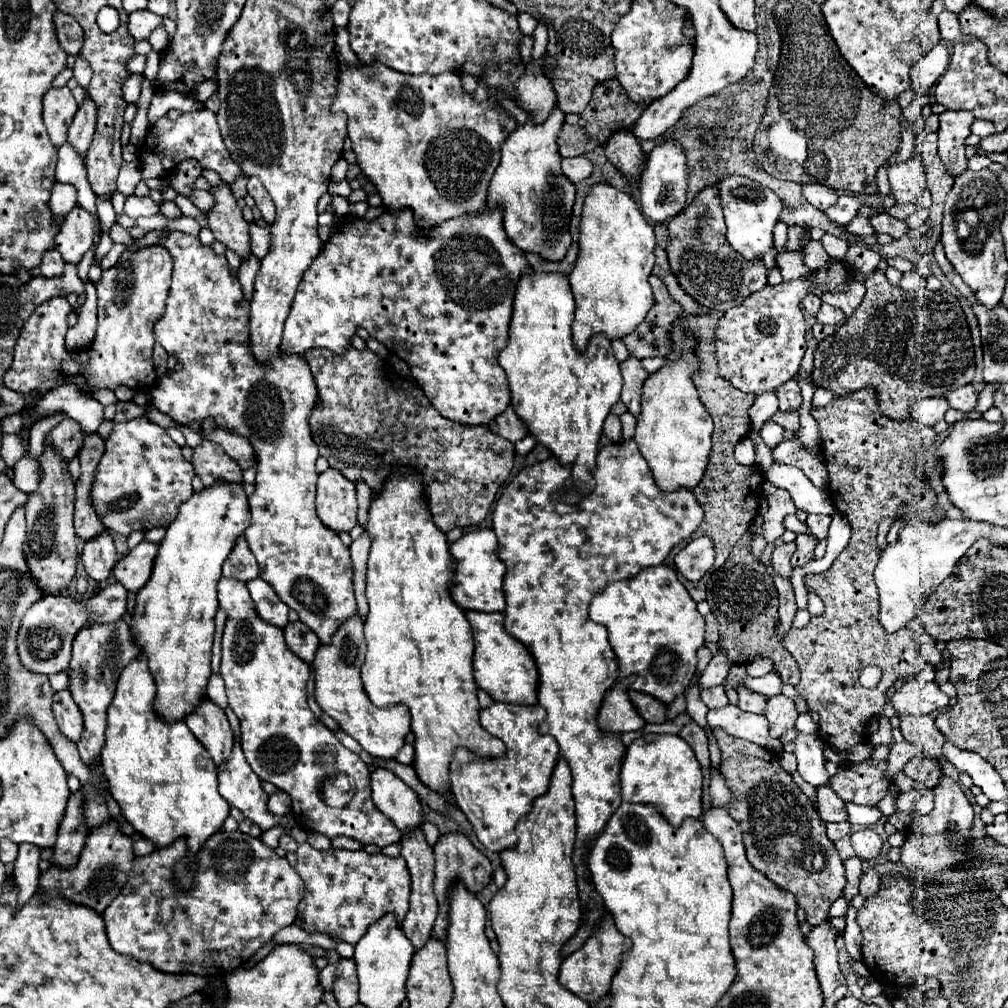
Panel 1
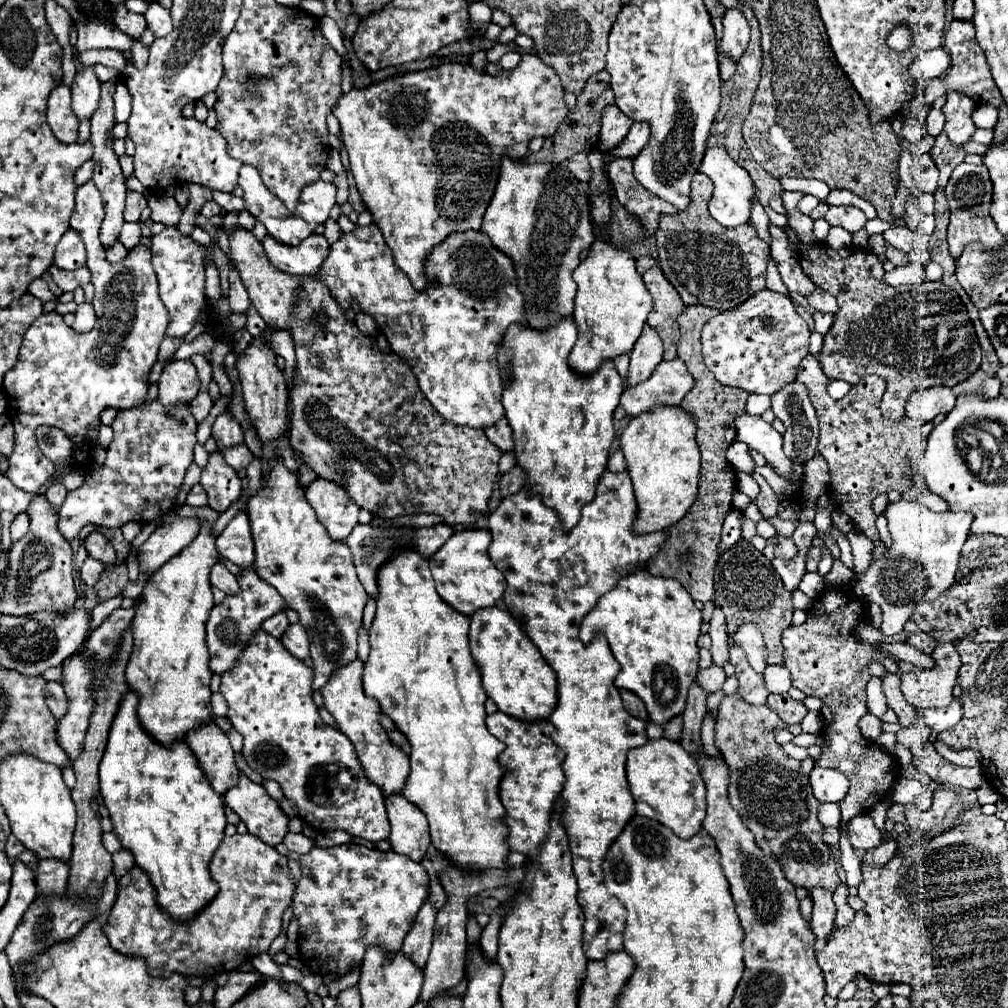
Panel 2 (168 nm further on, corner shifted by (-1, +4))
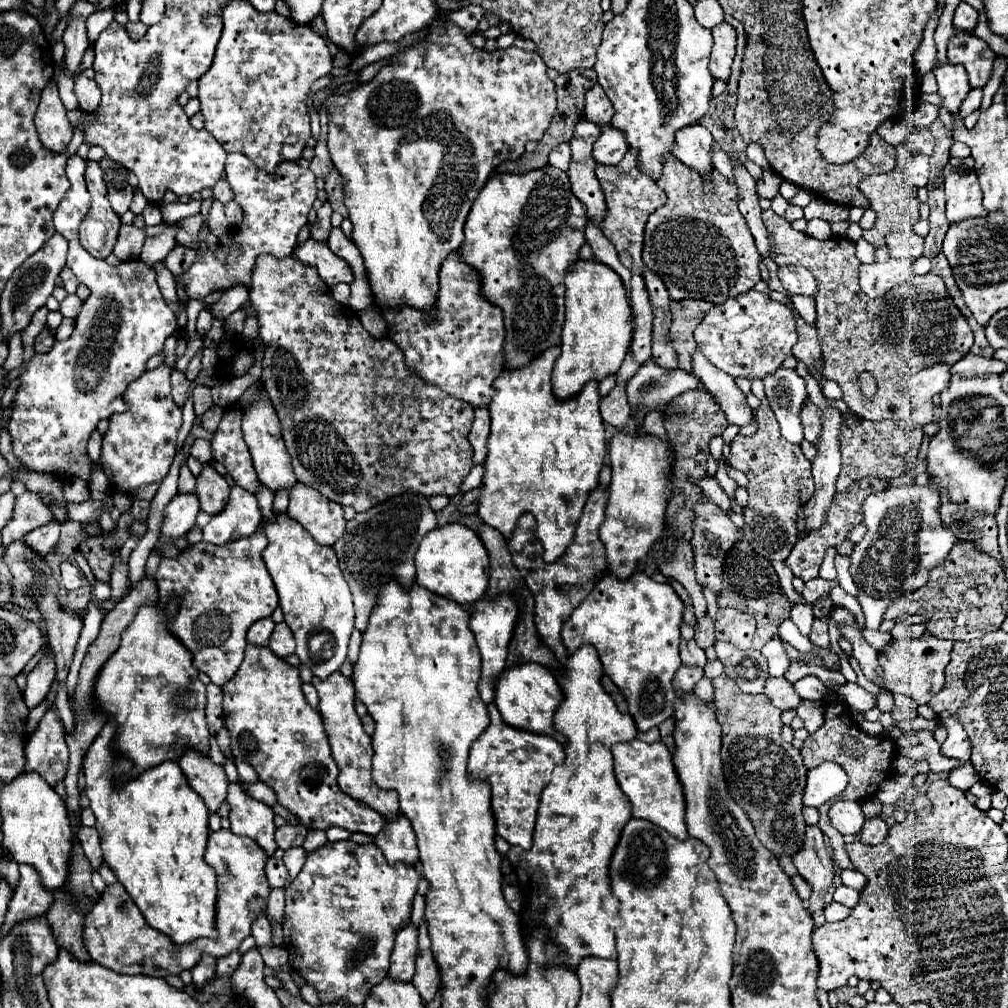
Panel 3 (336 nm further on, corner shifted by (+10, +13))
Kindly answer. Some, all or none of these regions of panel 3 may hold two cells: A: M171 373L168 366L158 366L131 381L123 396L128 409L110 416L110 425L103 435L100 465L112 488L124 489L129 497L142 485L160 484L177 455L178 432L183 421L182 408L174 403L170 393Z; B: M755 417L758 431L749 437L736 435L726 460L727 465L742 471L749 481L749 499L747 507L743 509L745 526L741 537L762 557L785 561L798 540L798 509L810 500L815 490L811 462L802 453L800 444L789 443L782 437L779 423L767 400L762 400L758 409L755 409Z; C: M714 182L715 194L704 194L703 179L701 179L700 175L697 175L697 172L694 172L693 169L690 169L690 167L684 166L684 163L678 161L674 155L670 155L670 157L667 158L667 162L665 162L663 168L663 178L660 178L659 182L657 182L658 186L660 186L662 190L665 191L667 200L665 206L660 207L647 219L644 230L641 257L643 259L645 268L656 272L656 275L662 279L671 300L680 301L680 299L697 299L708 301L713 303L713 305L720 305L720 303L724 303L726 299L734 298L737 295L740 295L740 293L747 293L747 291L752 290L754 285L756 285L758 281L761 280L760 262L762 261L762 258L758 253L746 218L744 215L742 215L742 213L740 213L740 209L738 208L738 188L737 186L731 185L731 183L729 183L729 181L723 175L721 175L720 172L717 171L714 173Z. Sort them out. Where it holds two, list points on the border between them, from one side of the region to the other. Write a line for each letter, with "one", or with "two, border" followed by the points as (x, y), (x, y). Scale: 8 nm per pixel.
A: one
B: one
C: one

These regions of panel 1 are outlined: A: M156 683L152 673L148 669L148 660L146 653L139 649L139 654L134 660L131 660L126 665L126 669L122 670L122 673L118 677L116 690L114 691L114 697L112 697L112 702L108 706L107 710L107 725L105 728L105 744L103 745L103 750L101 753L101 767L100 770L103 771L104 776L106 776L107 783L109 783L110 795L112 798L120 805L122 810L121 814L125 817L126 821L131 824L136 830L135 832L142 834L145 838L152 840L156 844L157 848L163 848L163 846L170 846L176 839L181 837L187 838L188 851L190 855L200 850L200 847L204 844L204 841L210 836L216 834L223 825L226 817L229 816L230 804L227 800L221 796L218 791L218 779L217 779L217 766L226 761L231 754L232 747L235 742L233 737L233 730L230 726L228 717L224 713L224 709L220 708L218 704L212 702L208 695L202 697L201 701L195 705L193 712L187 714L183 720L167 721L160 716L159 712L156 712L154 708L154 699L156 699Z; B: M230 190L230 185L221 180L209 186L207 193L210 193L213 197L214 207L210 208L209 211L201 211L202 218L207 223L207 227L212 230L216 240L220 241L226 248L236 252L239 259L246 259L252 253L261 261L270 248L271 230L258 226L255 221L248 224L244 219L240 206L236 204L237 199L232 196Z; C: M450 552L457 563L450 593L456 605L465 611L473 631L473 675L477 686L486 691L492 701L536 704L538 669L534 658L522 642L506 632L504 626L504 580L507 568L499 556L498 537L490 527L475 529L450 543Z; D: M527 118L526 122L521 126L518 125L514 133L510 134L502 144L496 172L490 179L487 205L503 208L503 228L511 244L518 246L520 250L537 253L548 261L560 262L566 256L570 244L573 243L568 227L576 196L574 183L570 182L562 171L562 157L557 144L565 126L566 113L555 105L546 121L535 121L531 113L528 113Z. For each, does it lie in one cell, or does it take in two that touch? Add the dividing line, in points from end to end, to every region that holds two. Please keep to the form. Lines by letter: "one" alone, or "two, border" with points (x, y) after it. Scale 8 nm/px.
A: two, border (183, 720), (191, 733), (209, 753), (216, 766)
B: two, border (249, 224), (248, 235), (251, 252)
C: two, border (465, 611), (467, 609), (477, 609), (480, 611), (503, 613)
D: one

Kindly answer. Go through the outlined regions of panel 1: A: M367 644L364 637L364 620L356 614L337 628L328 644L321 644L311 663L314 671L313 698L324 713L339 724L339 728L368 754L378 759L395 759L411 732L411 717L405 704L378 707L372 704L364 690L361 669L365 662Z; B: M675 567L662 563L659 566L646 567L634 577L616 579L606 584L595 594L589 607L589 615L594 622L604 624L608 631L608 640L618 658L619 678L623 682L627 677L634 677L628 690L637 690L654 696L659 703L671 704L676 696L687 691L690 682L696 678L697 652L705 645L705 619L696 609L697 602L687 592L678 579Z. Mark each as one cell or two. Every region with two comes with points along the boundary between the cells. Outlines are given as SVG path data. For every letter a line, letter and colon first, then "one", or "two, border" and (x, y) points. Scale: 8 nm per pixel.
A: one
B: one

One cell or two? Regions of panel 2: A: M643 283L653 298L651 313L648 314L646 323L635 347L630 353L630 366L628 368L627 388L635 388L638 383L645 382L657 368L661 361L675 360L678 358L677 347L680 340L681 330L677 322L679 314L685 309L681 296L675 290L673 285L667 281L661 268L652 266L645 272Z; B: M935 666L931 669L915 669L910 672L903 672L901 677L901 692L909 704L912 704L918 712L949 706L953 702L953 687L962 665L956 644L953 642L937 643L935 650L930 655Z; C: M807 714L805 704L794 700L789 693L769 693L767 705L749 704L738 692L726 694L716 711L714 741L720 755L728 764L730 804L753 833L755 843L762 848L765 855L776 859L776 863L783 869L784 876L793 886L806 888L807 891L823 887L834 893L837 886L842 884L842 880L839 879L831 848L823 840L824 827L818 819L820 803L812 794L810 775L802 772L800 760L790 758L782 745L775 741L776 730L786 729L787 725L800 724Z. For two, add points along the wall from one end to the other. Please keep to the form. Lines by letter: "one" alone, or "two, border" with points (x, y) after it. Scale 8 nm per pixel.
A: two, border (645, 323), (648, 323), (657, 332), (662, 341), (662, 357), (664, 359)
B: one
C: two, border (767, 705), (778, 715), (786, 725)

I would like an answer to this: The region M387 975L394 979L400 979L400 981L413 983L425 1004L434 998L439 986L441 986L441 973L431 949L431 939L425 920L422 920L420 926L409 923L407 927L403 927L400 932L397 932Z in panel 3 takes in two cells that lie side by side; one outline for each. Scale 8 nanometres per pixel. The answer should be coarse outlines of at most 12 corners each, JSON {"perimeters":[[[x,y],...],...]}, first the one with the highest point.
{"perimeters":[[[426,921],[418,928],[414,984],[426,1004],[441,986]],[[401,928],[394,940],[389,977],[412,981],[419,928]]]}

